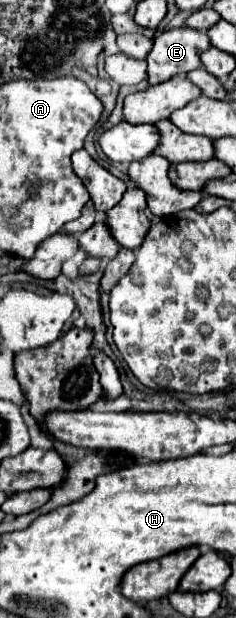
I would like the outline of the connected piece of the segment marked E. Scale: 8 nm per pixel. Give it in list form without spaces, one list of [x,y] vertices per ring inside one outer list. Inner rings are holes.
[[[176,27],[158,33],[154,37],[152,51],[146,57],[150,85],[158,85],[174,75],[200,69],[200,55],[210,47],[208,35],[192,27]]]

